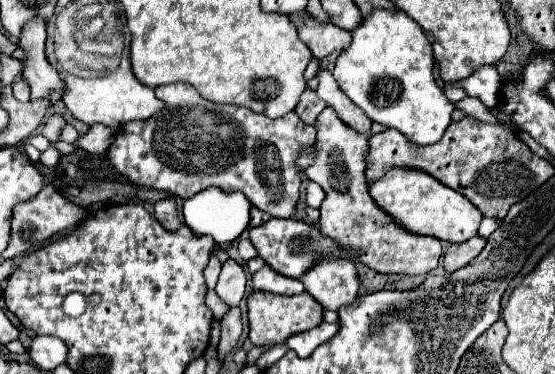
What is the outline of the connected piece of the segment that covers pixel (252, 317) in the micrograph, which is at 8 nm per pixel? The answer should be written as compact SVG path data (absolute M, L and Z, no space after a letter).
M253 291L247 299L247 305L249 305L249 327L251 327L249 339L253 345L261 345L261 347L281 345L291 335L313 329L323 321L323 309L313 297L309 297L309 293L301 293L293 297L277 297L273 293Z

